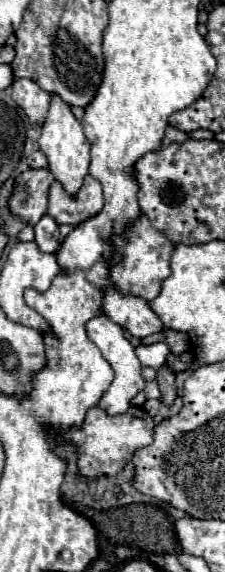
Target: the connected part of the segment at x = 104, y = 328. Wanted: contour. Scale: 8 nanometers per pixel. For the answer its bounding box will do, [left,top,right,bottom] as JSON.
[87,315,145,415]

